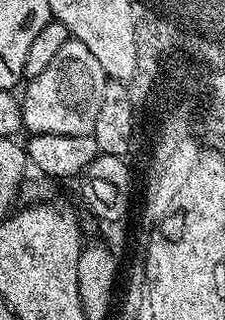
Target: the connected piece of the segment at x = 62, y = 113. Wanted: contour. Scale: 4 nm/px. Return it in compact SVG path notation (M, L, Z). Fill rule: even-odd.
M67 39L51 64L26 84L27 92L21 95L24 128L31 135L90 135L97 121L97 108L101 106L101 93L108 82L97 57L81 41Z

